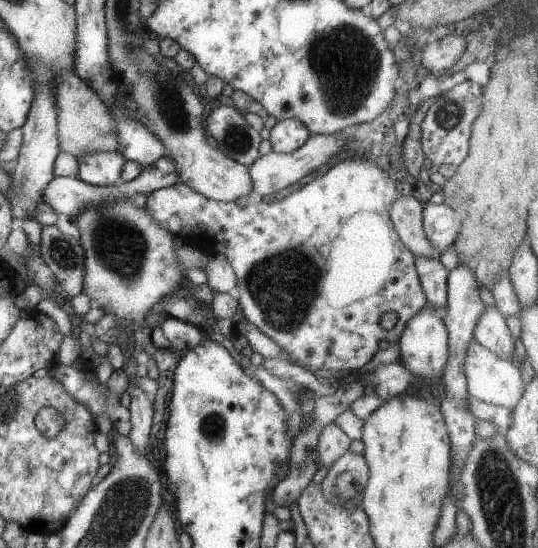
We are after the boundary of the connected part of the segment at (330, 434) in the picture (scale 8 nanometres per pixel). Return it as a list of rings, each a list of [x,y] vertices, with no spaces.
[[[337,424],[322,426],[318,444],[320,467],[330,468],[343,454],[350,451],[351,442]]]

